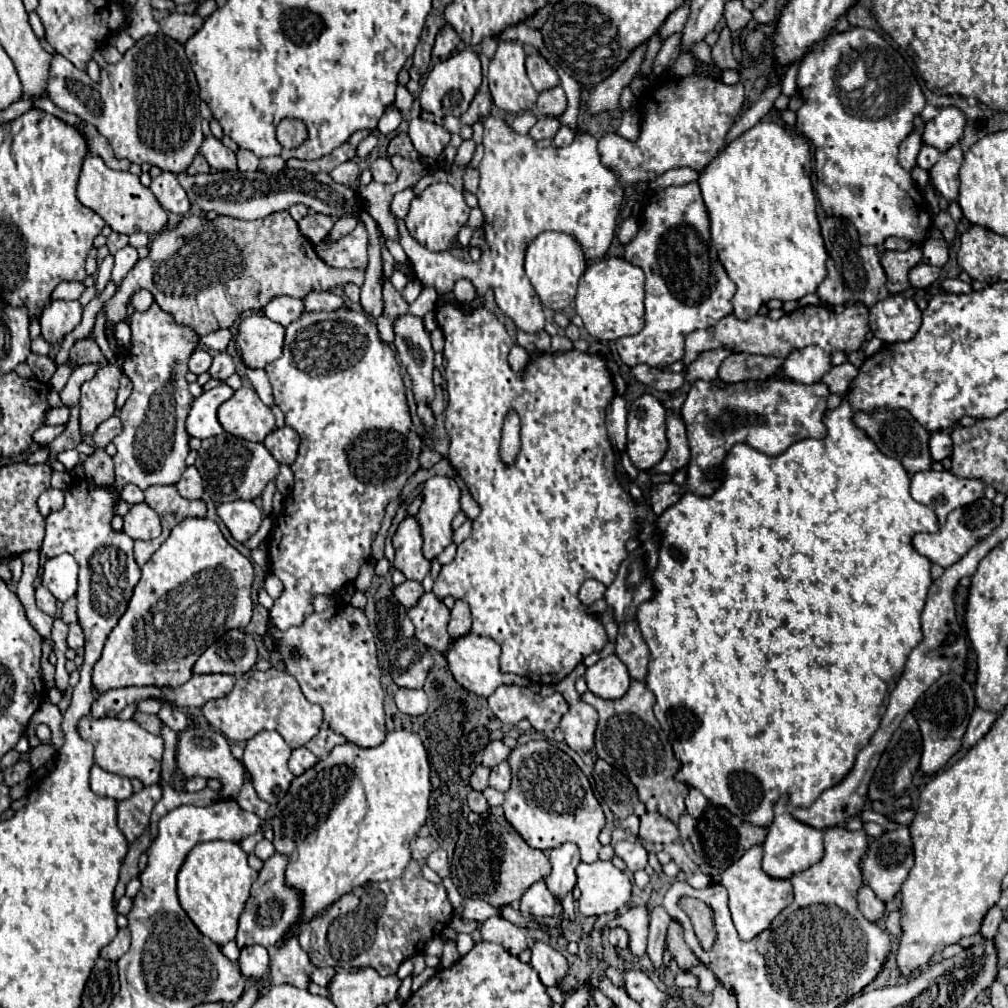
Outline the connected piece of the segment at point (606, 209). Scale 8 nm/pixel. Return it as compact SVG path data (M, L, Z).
M489 116L483 124L485 156L479 164L481 184L477 198L479 208L485 214L483 230L489 248L483 252L481 260L467 264L451 258L451 252L431 252L407 234L405 222L397 222L401 232L399 244L403 246L409 262L413 262L415 278L419 278L423 286L435 288L439 296L451 292L453 284L461 278L471 280L479 294L493 288L501 312L511 318L519 330L529 334L539 332L541 340L537 342L537 348L541 352L549 352L549 336L543 328L543 306L523 270L525 250L537 234L557 230L575 238L587 260L601 258L615 236L623 188L619 186L617 176L601 164L597 138L587 132L577 134L575 140L563 148L537 148L529 134L517 134L501 118Z

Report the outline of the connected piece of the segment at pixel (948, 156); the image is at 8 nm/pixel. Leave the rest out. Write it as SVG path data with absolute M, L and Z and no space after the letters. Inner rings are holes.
M955 144L947 152L943 152L939 162L929 170L935 190L949 202L957 200L957 194L959 194L959 168L961 168L961 164L963 164L963 152L961 152L959 144Z

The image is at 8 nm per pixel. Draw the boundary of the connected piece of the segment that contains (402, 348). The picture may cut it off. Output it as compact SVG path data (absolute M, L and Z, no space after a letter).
M403 314L393 324L395 348L407 368L417 404L431 404L435 398L433 384L433 348L421 317Z

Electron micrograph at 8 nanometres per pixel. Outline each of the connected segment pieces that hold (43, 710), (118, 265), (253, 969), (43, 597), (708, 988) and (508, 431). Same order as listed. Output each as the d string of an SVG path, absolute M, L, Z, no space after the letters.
M44 702L33 714L25 730L28 738L35 736L36 727L41 723L49 726L52 733L52 743L58 750L63 744L63 732L61 729L62 714L56 705Z
M125 246L115 254L115 266L113 266L113 276L111 276L115 286L119 286L123 282L123 278L137 264L137 260L139 260L139 256L133 246Z
M259 944L241 948L239 968L241 968L241 974L247 976L247 978L261 978L261 976L265 976L267 970L269 970L267 948L263 948Z
M39 586L37 590L35 590L35 596L37 596L37 606L39 606L39 610L43 610L45 614L49 614L49 616L55 616L55 612L57 612L57 600L53 598L53 594L47 590L47 588L43 588L43 586Z
M701 964L701 966L695 966L691 972L699 976L699 988L701 988L703 992L713 992L713 990L715 990L717 978L715 978L715 974L713 974L707 966L703 966L703 964Z
M509 412L503 424L503 438L501 438L501 458L505 464L513 464L517 450L521 446L519 440L519 416L515 412Z

